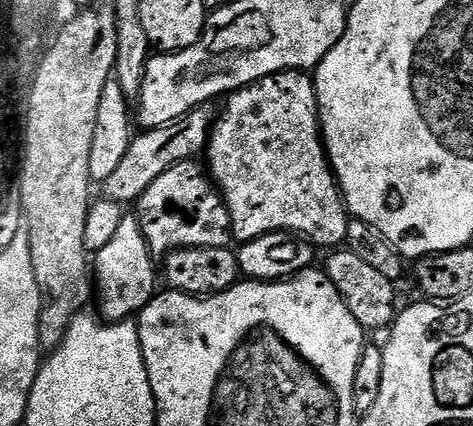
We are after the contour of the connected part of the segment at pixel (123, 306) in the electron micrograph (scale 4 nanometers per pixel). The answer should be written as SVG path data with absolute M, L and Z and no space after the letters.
M131 213L124 214L117 234L106 243L105 249L93 255L93 291L97 299L99 295L98 314L111 323L134 320L157 293L155 275L157 279L157 263L145 241L145 233L141 233L138 218Z

